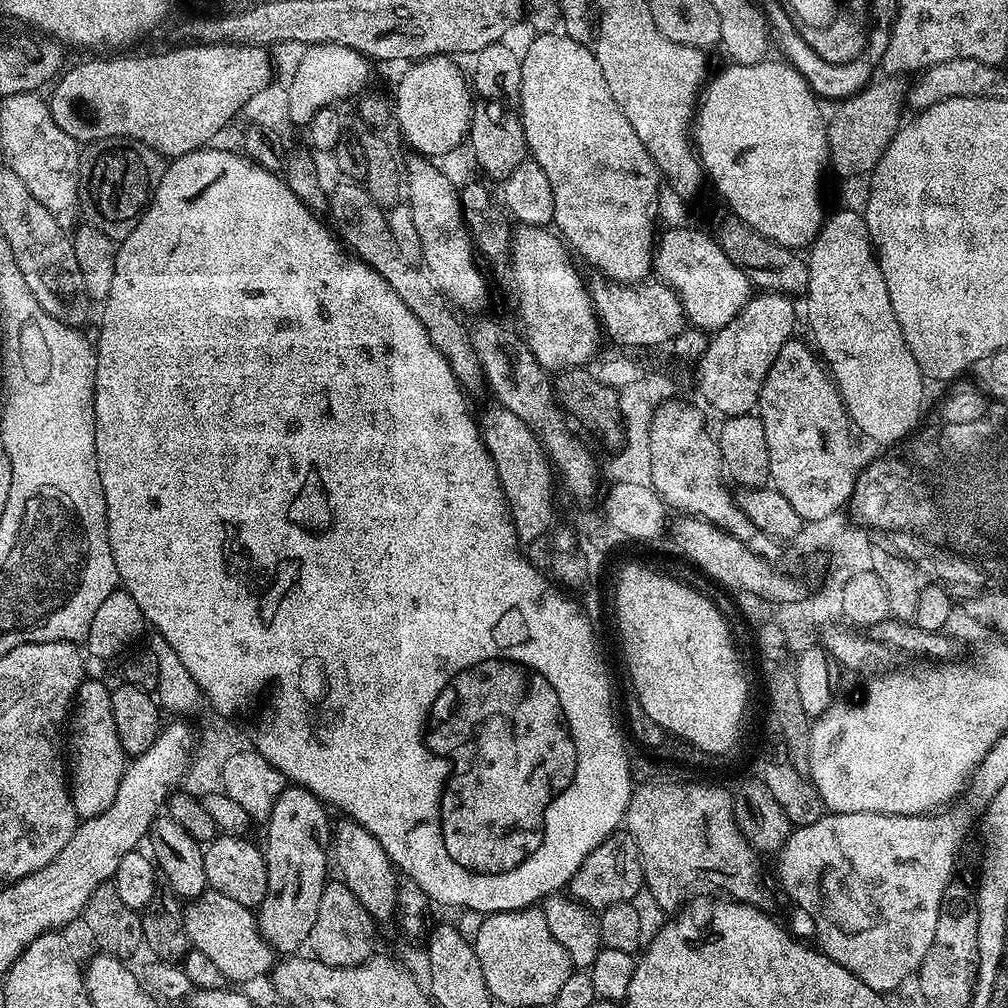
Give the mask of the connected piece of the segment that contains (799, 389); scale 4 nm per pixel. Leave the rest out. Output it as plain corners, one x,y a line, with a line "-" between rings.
793,338
782,346
782,350
778,350
778,358
774,358
774,366
770,366
770,370
766,374
766,382
760,391
760,402
758,405
758,415
762,426
766,430
766,450
770,450
771,487
780,492
782,498
786,498
786,502
790,502
790,506
794,506
794,510
798,510
798,514
804,521
817,517
825,517
828,514
841,511
845,499
851,497
858,473
858,465
856,466
856,444
852,441
852,436
854,437
852,419
848,416
844,399
840,396
840,390
836,386
835,379
830,375
829,369
822,363
821,357
814,351
813,345
811,343
808,344
803,344
799,338

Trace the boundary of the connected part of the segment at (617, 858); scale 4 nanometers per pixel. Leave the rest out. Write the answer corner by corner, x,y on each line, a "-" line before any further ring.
617,830
599,844
578,866
566,886
567,895
593,910
603,910
618,902
630,902
634,894
644,887
644,871
638,854
638,846
631,834

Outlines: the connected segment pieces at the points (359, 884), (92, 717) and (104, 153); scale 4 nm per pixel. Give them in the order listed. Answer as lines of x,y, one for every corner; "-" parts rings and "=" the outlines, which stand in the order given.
341,819
337,824
335,821
334,835
330,840
334,849
335,867
336,864
340,867
339,879
343,880
344,885
352,891
354,898
358,898
362,906
366,906
366,910
373,918
391,917
396,911
397,869
386,854
386,850
382,850
382,842
378,842
378,838
370,834
370,830
366,830
352,819
=
85,678
76,691
74,707
70,712
70,728
72,724
72,737
66,740
66,760
70,765
70,791
74,810
80,820
89,820
102,810
110,807
114,797
118,795
118,786
122,782
122,774
126,767
126,757
122,750
122,742
118,742
118,730
114,726
114,706
112,705
112,693
109,685
104,685
100,680
=
119,136
113,140
97,140
83,149
80,157
80,198
79,207
84,207
87,223
94,225
102,234
117,242
129,236
132,227
148,207
153,192
162,178
166,167
165,157
137,140
127,140

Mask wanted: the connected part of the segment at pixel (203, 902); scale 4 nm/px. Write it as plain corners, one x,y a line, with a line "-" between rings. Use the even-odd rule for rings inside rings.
205,891
203,896
196,897
185,907
184,925
189,945
202,950
202,954
206,954
206,958
210,958
210,962
222,970
225,981
244,986
247,980
267,977
271,973
274,949
260,932
257,913
242,906
242,902
234,902
234,898
226,898
226,894

